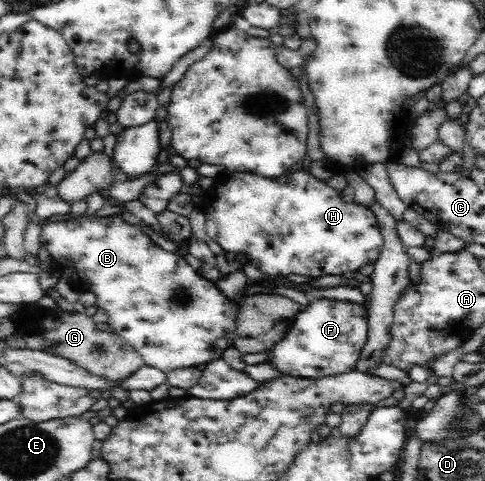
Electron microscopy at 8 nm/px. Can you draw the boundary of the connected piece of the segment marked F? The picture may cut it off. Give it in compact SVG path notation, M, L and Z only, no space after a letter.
M321 298L310 300L308 306L300 310L291 324L289 330L267 352L265 364L269 364L279 373L279 377L288 376L297 379L316 380L321 378L335 377L336 375L350 374L356 370L361 351L368 338L368 313L363 304L355 302L343 302Z

